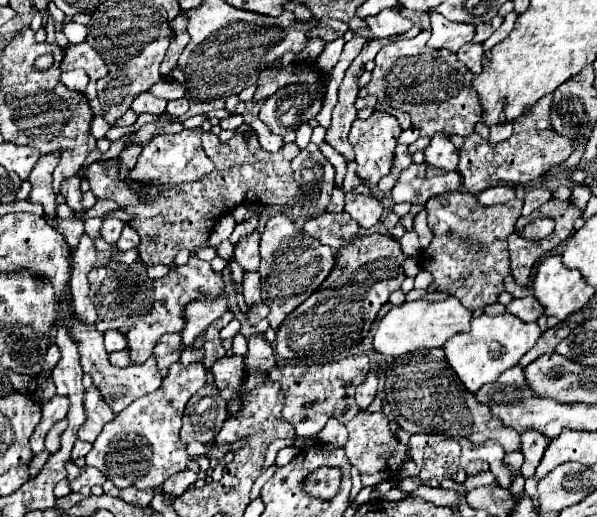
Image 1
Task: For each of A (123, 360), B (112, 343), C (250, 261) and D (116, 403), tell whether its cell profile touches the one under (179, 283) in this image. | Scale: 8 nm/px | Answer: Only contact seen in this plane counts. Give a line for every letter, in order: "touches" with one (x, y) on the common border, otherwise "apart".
A: touches (129, 355)
B: touches (126, 339)
C: apart
D: touches (143, 361)

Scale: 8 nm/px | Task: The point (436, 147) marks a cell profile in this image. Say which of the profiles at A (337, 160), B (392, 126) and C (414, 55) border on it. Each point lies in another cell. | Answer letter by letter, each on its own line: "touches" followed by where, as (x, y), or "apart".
A: apart
B: apart
C: touches (440, 132)

